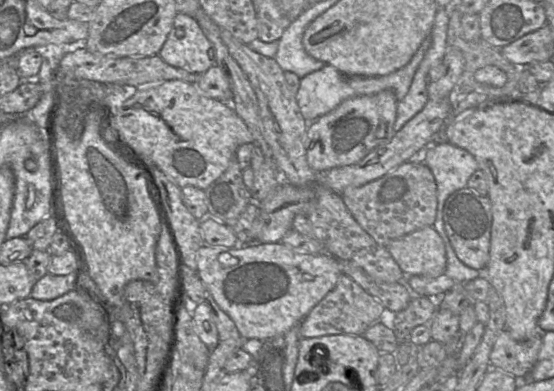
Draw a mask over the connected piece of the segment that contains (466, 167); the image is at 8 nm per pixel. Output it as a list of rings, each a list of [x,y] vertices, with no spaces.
[[[448,142],[433,143],[416,160],[424,163],[432,172],[437,186],[437,216],[433,228],[442,240],[449,240],[443,219],[446,200],[454,192],[467,187],[471,175],[479,166],[468,151]]]

